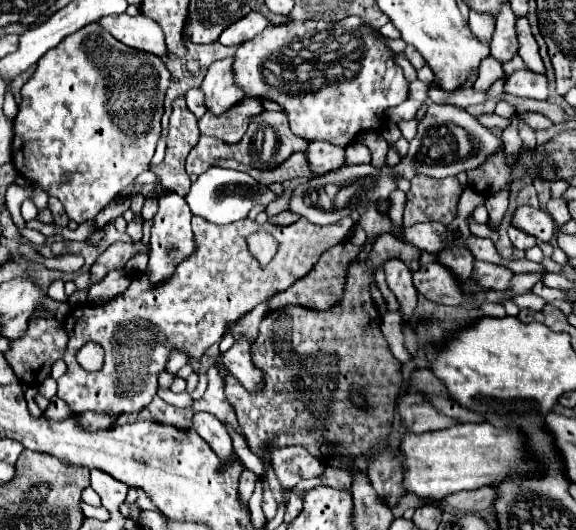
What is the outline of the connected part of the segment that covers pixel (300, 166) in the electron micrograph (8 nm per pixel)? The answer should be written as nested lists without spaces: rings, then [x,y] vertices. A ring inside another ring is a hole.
[[[304,152],[292,154],[286,162],[282,162],[282,166],[276,166],[274,170],[254,170],[252,166],[244,166],[244,164],[240,164],[236,160],[222,160],[222,162],[214,162],[214,164],[222,166],[222,168],[242,170],[242,172],[250,174],[254,180],[258,180],[264,186],[270,186],[272,182],[286,182],[286,180],[310,176],[310,168],[308,168]]]

